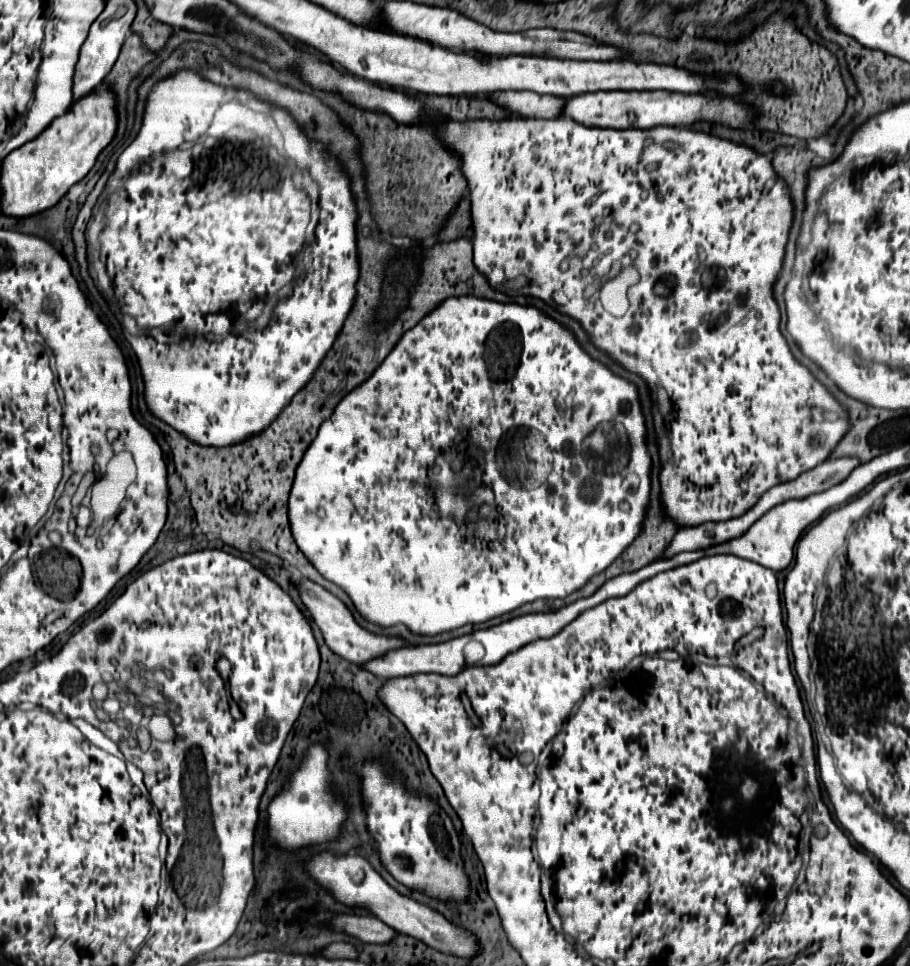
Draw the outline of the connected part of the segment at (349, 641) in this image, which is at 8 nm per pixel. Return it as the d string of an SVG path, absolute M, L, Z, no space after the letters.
M300 580L300 598L304 602L304 606L310 610L314 622L318 624L318 628L322 630L322 636L324 636L324 642L328 644L328 648L346 658L348 662L354 662L354 664L366 664L374 658L380 658L384 654L388 654L390 650L396 650L398 646L404 648L404 646L410 646L404 638L398 638L398 636L384 636L384 634L372 634L368 632L366 628L362 628L352 612L348 610L348 606L336 598L334 594L330 594L328 590L324 590L322 586L310 582L310 580Z

